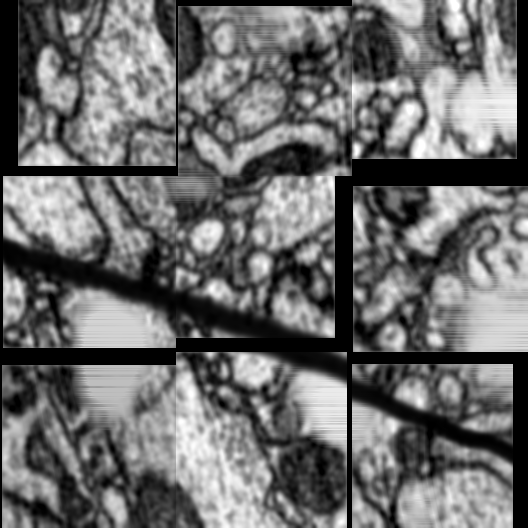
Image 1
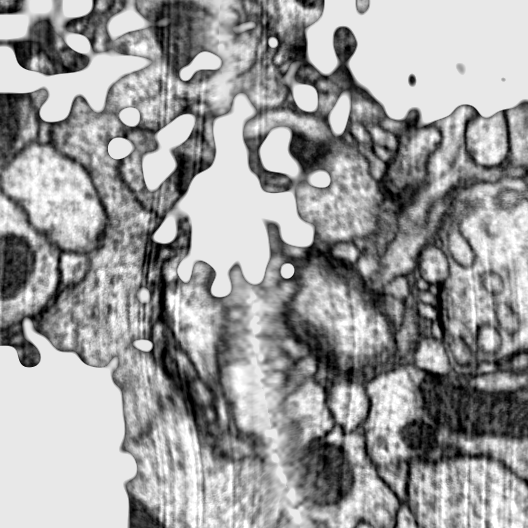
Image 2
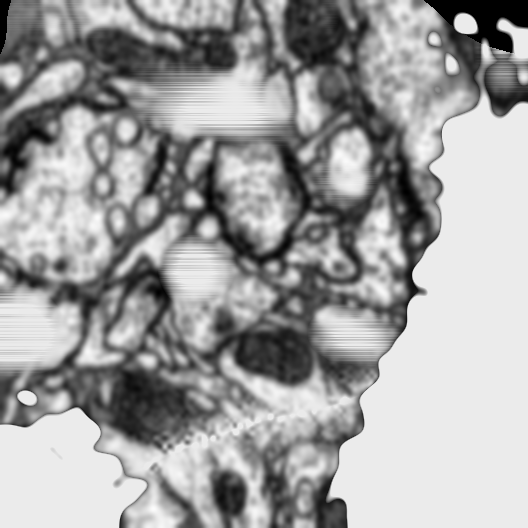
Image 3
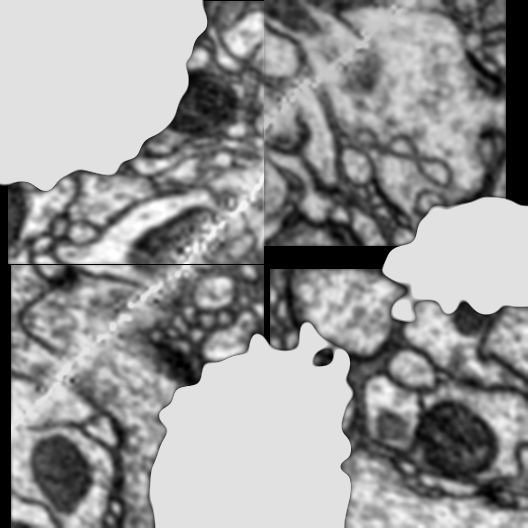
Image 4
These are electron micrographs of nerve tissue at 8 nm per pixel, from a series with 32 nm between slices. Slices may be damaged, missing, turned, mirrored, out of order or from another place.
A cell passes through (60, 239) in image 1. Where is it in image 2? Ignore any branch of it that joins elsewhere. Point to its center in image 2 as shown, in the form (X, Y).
(58, 195)

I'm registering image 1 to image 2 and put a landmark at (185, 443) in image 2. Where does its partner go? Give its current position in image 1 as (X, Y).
(185, 390)

